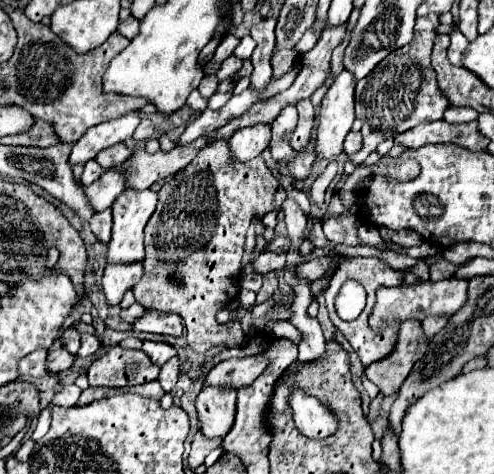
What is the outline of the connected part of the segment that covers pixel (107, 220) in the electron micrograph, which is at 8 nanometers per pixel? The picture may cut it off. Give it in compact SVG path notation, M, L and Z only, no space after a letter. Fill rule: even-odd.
M111 208L103 210L103 212L97 212L93 218L91 218L91 232L103 242L103 244L109 244L111 240Z

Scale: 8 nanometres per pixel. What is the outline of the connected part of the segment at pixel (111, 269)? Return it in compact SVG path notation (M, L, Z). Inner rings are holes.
M143 262L139 264L107 264L103 274L103 290L109 304L119 304L123 294L133 288L143 276Z

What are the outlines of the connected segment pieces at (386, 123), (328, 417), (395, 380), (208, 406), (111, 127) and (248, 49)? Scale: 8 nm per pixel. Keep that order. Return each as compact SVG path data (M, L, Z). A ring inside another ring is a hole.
M429 14L423 18L417 18L415 24L415 38L403 46L391 52L387 58L381 60L381 64L375 66L375 72L371 76L365 76L357 82L355 88L355 114L363 122L361 134L363 134L363 148L355 156L359 158L359 164L387 138L393 138L393 134L405 132L417 124L441 120L445 110L449 108L447 96L439 92L435 70L431 68L431 48L437 38L437 26L439 16Z
M295 392L289 404L293 408L293 418L299 432L307 438L327 438L337 430L337 420L331 408L309 394Z
M407 320L401 324L397 344L391 356L377 360L365 368L365 376L383 392L395 394L399 392L403 380L409 376L413 364L425 354L429 340L423 334L423 328L415 320Z
M201 388L197 396L199 426L207 438L225 436L235 420L235 388L219 392L219 388Z
M127 112L127 116L115 118L115 120L107 120L103 124L97 124L95 128L87 130L75 144L69 156L71 164L79 164L79 162L87 162L91 158L97 156L97 152L101 152L103 148L109 148L117 142L125 142L127 138L133 136L135 128L141 122L141 112Z
M250 35L244 36L234 50L233 54L242 60L249 59L255 46L256 42Z

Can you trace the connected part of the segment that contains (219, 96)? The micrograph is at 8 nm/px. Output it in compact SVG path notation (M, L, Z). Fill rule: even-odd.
M232 91L226 93L215 93L209 98L208 108L218 110L228 102L232 95Z

